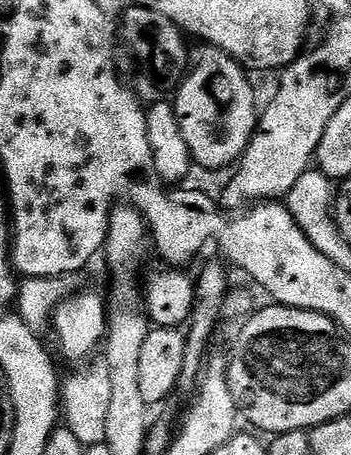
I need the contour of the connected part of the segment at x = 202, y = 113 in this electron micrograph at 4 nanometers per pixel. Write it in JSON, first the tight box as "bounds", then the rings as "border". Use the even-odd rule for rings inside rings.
{"bounds":[173,44,259,170],"border":[[[208,44],[200,47],[202,50],[199,58],[194,61],[190,72],[178,85],[177,96],[173,98],[176,108],[177,122],[183,132],[184,139],[187,140],[190,154],[194,163],[205,170],[225,170],[229,165],[240,163],[245,157],[245,150],[249,143],[253,141],[253,135],[257,132],[259,121],[259,106],[257,110],[257,94],[253,91],[253,86],[249,83],[250,75],[246,67],[242,66],[236,58],[231,57],[227,52],[223,52],[218,46]]]}

